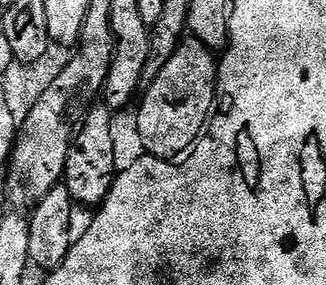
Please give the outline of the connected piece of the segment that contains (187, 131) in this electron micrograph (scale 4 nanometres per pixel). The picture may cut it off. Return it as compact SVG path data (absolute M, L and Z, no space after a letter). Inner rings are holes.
M195 39L181 41L170 63L166 63L152 84L143 90L140 109L135 110L146 154L176 159L199 142L214 113L217 72L218 57L213 50Z

